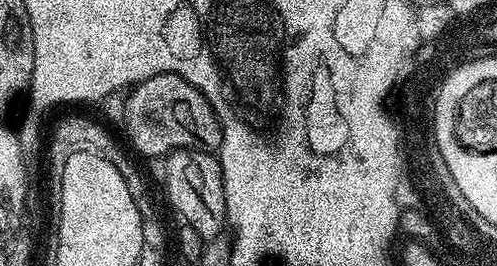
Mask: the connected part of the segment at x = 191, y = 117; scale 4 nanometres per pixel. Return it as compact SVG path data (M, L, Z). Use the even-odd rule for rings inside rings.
M161 73L139 81L125 94L126 97L126 133L134 144L135 154L143 153L146 157L165 158L175 150L217 151L222 142L222 128L218 122L212 103L199 89L192 87L178 73Z

